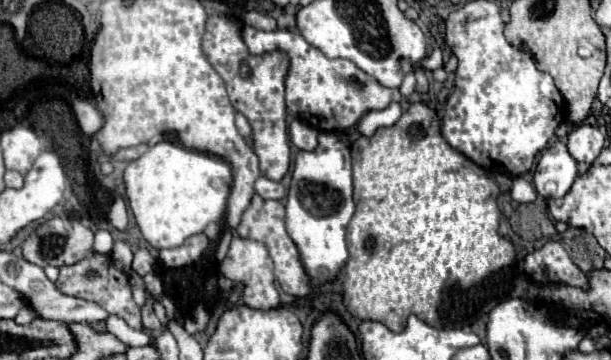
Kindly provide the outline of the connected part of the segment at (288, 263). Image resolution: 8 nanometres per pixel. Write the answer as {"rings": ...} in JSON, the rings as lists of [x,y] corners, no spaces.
{"rings":[[[255,194],[249,208],[243,212],[241,224],[237,226],[237,234],[241,238],[251,238],[251,240],[259,240],[259,242],[267,244],[269,254],[275,262],[275,280],[279,282],[283,292],[293,294],[293,296],[307,296],[311,292],[309,278],[299,260],[299,250],[293,244],[293,240],[289,238],[289,234],[285,232],[285,206],[281,202],[263,200],[259,194]]]}

